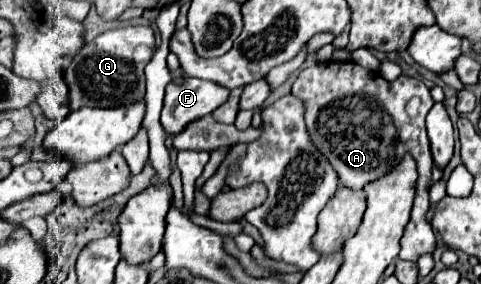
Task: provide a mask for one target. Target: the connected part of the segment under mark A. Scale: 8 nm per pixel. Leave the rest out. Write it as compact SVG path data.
M322 62L312 68L306 68L300 72L298 80L292 86L292 94L304 102L304 118L306 118L306 128L310 134L312 144L318 148L322 156L328 158L332 168L338 174L338 180L344 188L348 190L362 190L366 184L374 182L376 178L384 178L388 172L392 172L406 154L410 154L416 160L418 166L418 182L416 182L416 198L414 198L414 216L412 216L412 226L406 226L404 236L402 236L402 250L400 258L416 262L420 254L432 252L436 246L436 238L432 232L432 226L426 218L430 210L430 180L432 180L432 150L430 142L426 136L426 126L424 118L428 110L432 108L434 100L430 96L430 90L424 82L408 76L400 76L394 82L384 80L380 74L372 74L370 70L358 66L356 62Z

